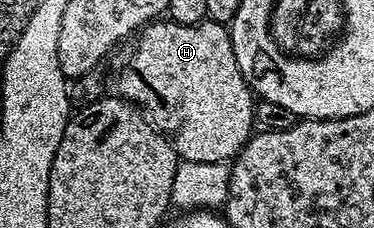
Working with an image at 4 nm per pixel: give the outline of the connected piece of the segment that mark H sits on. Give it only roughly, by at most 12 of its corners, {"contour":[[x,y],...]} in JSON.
{"contour":[[158,18],[117,80],[181,160],[232,161],[255,93],[229,28]]}

